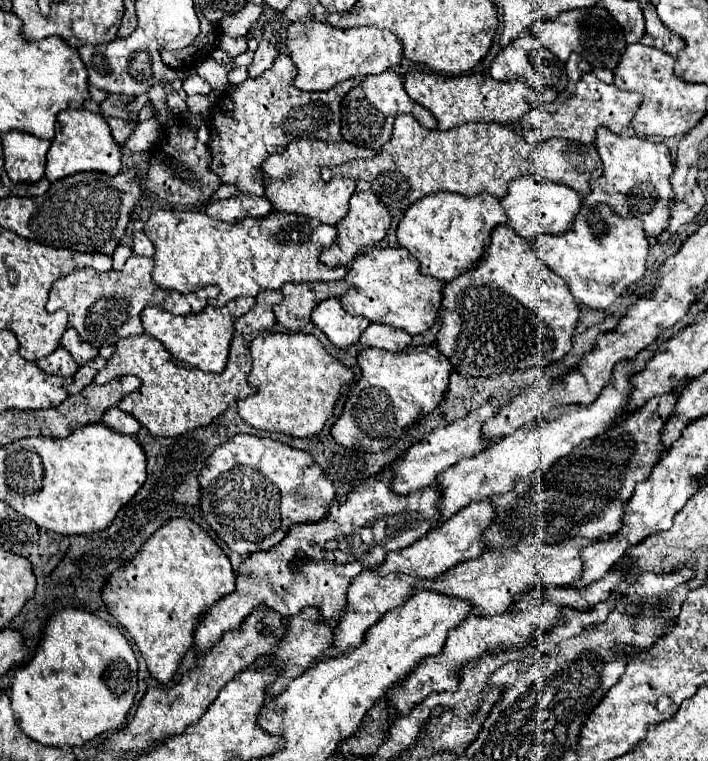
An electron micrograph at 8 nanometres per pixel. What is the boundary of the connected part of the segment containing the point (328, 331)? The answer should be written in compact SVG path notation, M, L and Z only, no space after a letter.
M337 298L323 300L311 316L311 322L325 332L325 336L331 340L333 346L337 348L349 348L353 346L363 330L369 326L369 320L357 318L347 314Z

